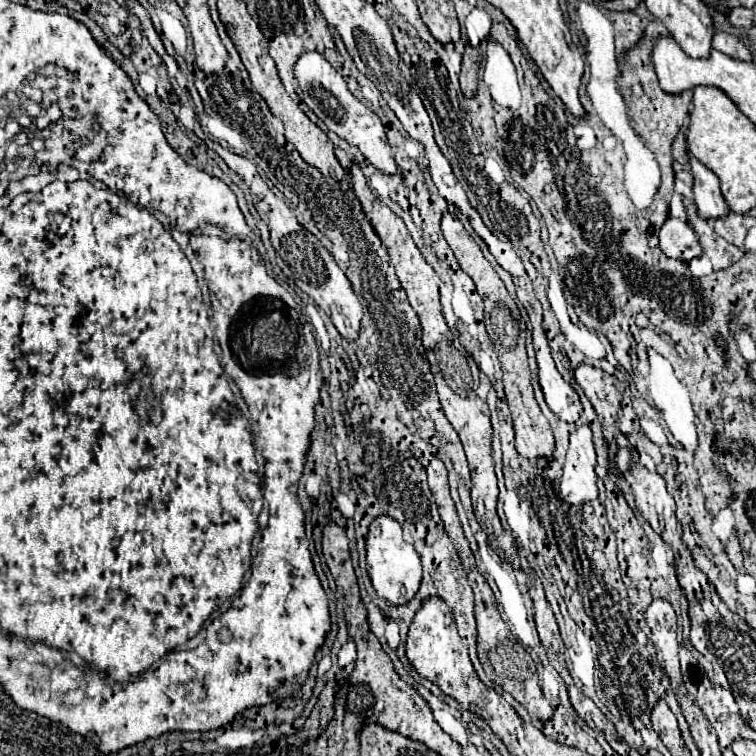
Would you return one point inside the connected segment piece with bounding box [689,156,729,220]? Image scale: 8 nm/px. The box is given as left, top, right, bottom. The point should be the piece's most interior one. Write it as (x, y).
(710, 203)

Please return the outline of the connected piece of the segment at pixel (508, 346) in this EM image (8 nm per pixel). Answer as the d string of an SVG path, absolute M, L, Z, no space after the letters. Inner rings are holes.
M447 210L441 216L441 232L443 232L447 244L451 246L455 258L459 260L461 270L471 276L471 280L477 286L479 296L485 302L485 328L487 328L487 334L489 334L489 338L493 342L493 348L495 348L495 352L497 352L497 356L501 360L505 398L507 398L507 404L509 404L509 410L511 410L511 416L513 416L513 428L515 428L515 448L525 458L551 456L551 452L555 448L553 432L551 432L549 422L543 416L543 412L541 412L541 408L539 408L539 404L535 402L535 396L533 396L531 372L529 372L529 366L527 366L525 338L523 338L523 332L521 332L521 326L519 326L517 304L507 294L505 284L497 276L493 266L485 260L485 256L481 254L479 246L471 240L471 236L463 228L463 224L453 214L449 214ZM519 338L521 338L521 344L519 344Z

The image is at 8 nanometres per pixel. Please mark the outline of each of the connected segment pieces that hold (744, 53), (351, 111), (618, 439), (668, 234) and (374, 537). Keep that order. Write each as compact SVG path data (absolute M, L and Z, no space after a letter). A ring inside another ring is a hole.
M717 32L713 36L713 48L735 58L735 60L743 60L743 62L753 62L751 52L747 50L747 46L733 34L725 34L725 32Z
M307 52L295 62L295 78L299 82L299 88L303 92L303 102L321 118L331 132L335 132L339 138L349 142L351 146L357 146L359 152L381 172L393 174L397 170L395 160L389 150L389 142L383 130L381 120L377 114L361 104L349 90L343 80L343 76L319 54L319 52Z
M585 364L575 368L575 380L583 388L585 396L589 398L599 416L599 422L603 426L603 438L609 444L609 454L621 454L623 450L629 450L629 442L617 426L617 410L625 390L623 382L613 374Z
M667 218L659 232L659 246L669 258L679 258L683 262L689 262L703 254L693 228L679 218Z
M387 514L375 516L367 534L367 572L377 594L391 604L405 604L421 584L421 560L413 544L403 540L403 528Z

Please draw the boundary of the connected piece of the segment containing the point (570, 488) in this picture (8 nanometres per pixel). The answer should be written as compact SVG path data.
M581 424L571 434L567 462L563 466L561 496L571 504L597 498L595 480L595 448L591 442L591 428Z

